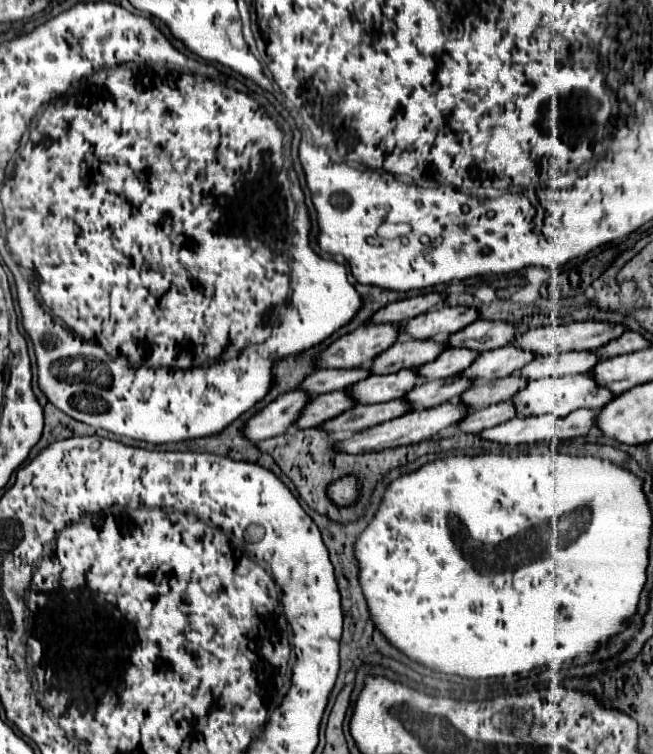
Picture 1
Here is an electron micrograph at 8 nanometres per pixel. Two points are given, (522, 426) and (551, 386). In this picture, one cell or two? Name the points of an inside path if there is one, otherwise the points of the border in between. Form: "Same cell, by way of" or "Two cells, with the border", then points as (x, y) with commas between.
Two cells, with the border (516, 416), (531, 417), (552, 414), (562, 418), (578, 409), (594, 410), (597, 412)

